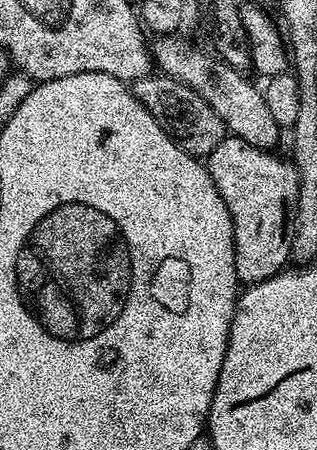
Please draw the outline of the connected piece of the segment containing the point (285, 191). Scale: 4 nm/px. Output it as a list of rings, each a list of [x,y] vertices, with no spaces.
[[[225,136],[222,144],[208,154],[206,165],[232,217],[237,279],[251,284],[273,278],[292,257],[296,197],[300,195],[300,177],[293,163],[283,162],[272,150],[254,148],[246,140]]]

